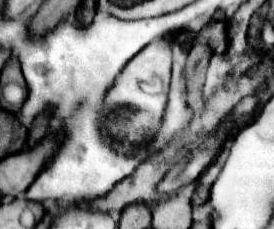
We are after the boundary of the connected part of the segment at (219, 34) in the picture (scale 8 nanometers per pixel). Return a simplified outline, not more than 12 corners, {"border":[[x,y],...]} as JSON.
{"border":[[212,21],[200,35],[214,55],[228,47],[226,25]]}

